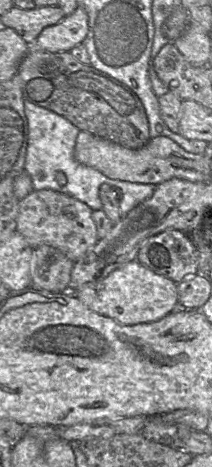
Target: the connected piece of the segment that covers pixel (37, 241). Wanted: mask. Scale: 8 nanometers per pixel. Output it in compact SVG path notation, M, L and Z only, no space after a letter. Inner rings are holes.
M50 189L33 190L19 201L16 232L32 248L52 246L73 262L85 256L99 240L92 210L85 203Z

